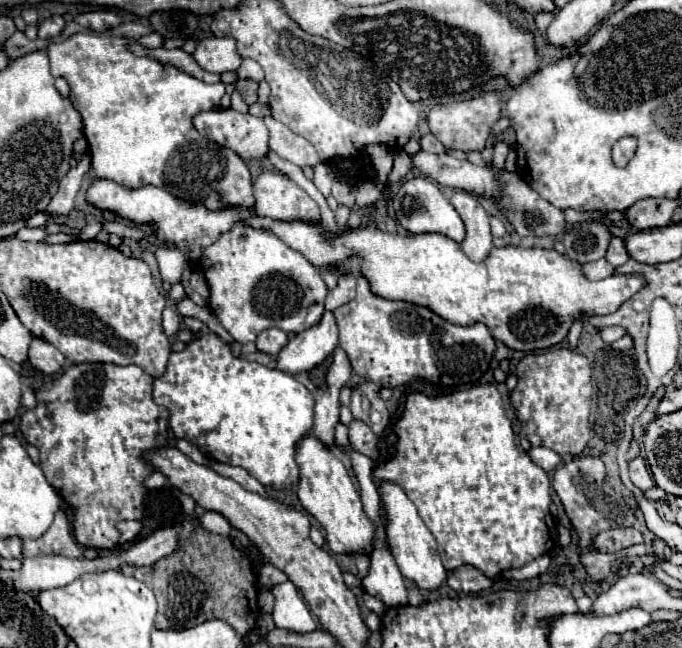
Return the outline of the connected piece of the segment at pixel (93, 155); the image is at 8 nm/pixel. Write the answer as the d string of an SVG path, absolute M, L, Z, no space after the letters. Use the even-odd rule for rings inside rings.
M76 33L62 43L46 47L54 77L64 77L70 85L70 101L84 123L84 137L96 177L112 179L118 185L136 189L142 185L164 187L176 197L188 201L204 201L212 191L222 195L224 205L242 205L252 209L252 175L246 163L230 149L204 139L192 127L192 117L200 111L220 107L224 95L222 83L204 83L174 65L160 63L150 57L138 57L130 51L128 37Z

